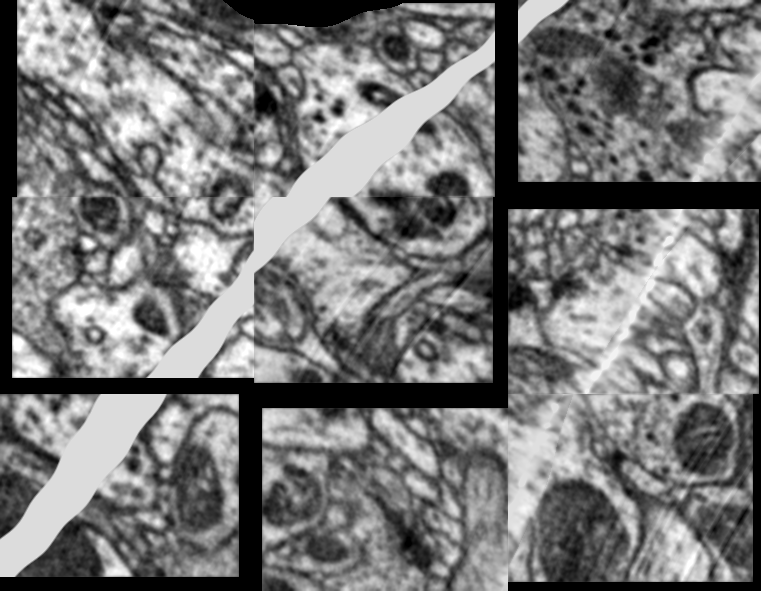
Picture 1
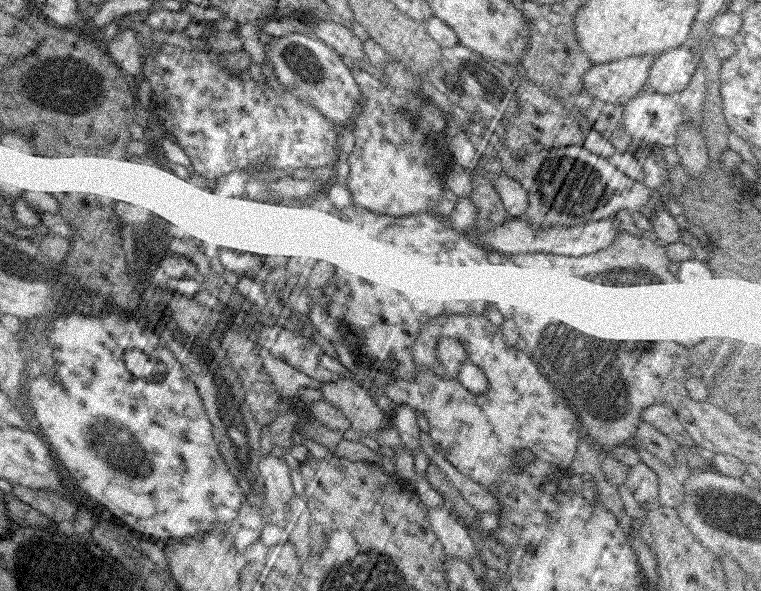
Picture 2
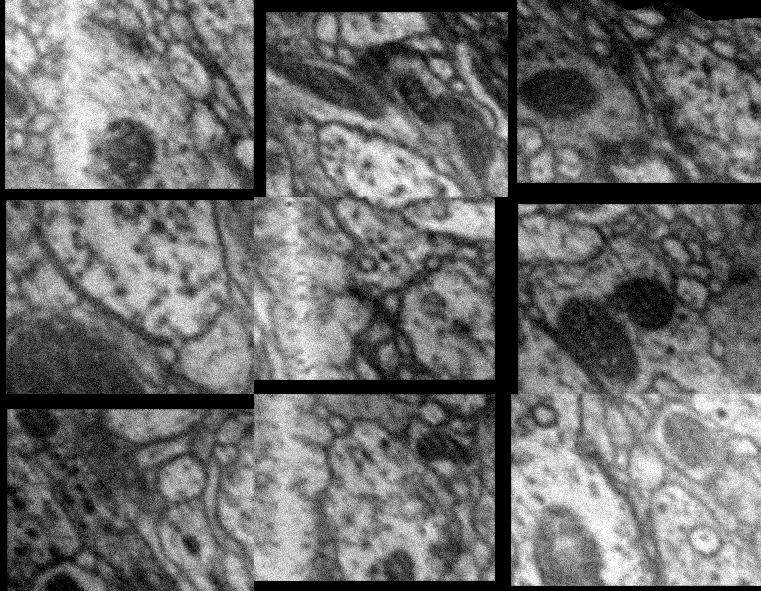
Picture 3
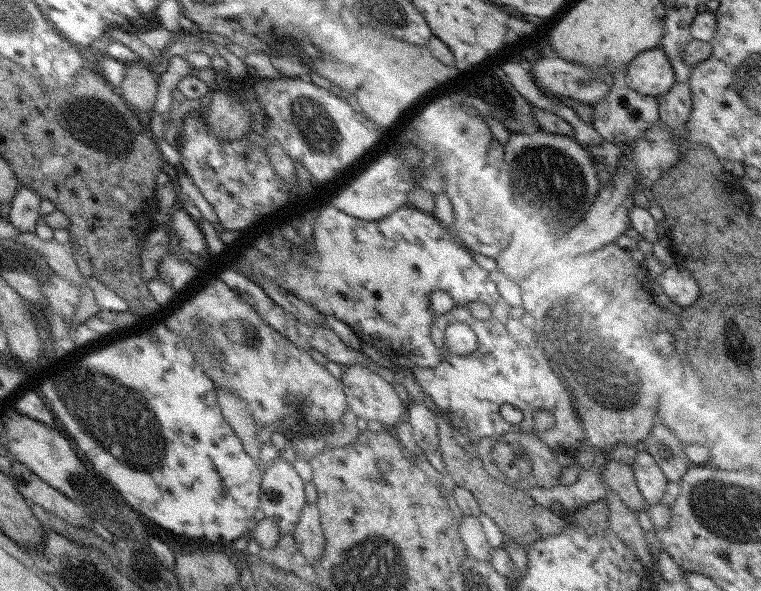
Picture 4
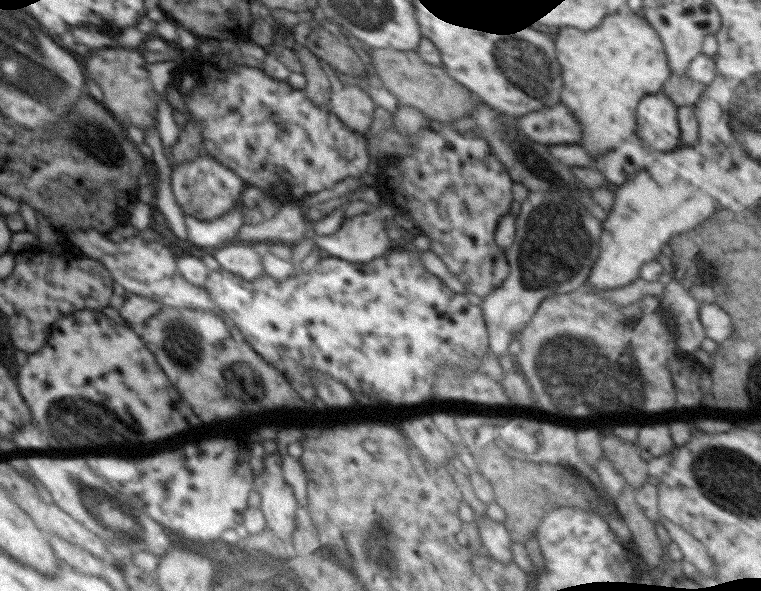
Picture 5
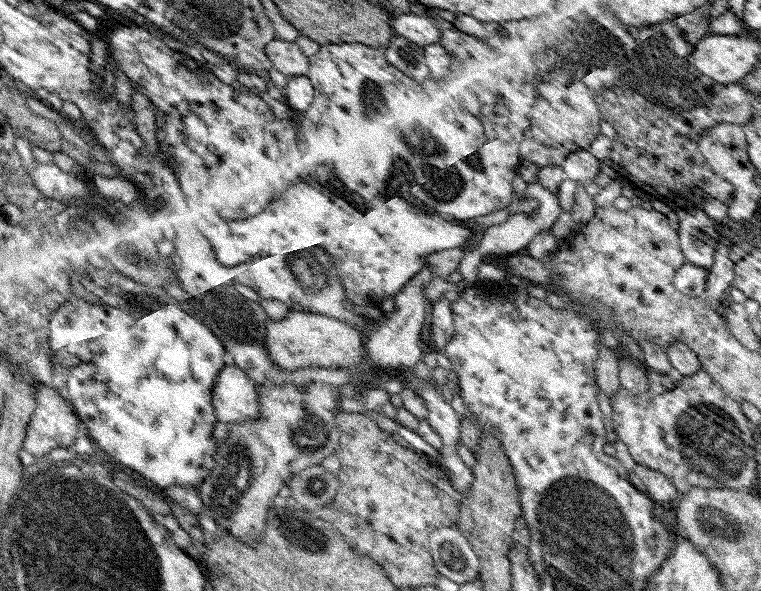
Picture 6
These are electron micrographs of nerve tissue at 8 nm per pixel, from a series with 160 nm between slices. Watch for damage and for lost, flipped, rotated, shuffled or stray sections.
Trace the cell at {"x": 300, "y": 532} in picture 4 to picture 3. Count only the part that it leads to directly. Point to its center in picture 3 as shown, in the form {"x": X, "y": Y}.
{"x": 44, "y": 88}

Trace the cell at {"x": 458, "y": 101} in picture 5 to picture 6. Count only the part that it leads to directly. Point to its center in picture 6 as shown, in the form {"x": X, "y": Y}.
{"x": 326, "y": 13}

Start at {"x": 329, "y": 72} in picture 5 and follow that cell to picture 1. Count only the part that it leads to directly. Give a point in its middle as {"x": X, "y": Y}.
{"x": 262, "y": 44}

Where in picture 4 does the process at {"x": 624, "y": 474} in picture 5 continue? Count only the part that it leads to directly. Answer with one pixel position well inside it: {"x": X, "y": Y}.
{"x": 619, "y": 476}

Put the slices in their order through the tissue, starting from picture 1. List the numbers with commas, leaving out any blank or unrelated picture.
1, 6, 3, 2, 4, 5

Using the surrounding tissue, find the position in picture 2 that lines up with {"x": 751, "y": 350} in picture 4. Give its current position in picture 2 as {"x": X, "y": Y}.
{"x": 760, "y": 386}

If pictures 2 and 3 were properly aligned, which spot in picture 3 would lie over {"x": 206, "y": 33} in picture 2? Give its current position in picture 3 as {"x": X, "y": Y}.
{"x": 718, "y": 56}

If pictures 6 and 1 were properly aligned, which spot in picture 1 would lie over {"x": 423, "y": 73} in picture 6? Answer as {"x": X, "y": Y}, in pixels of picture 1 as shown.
{"x": 417, "y": 75}

